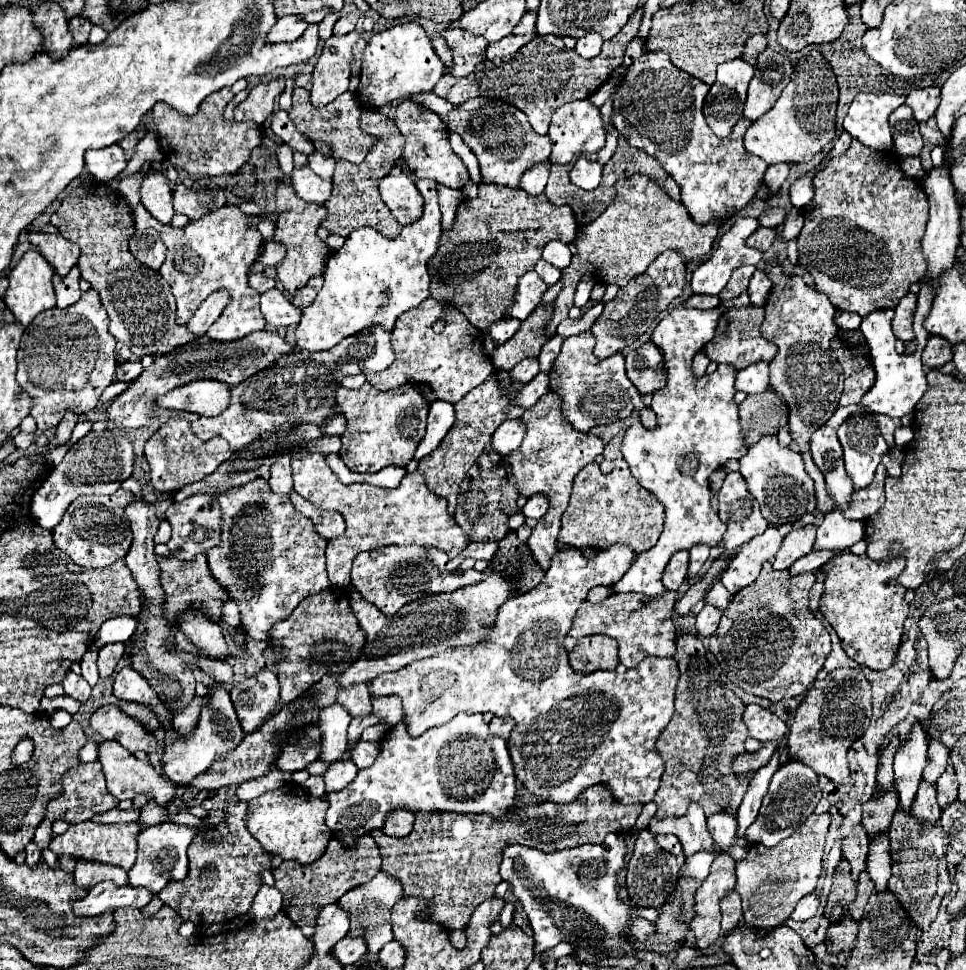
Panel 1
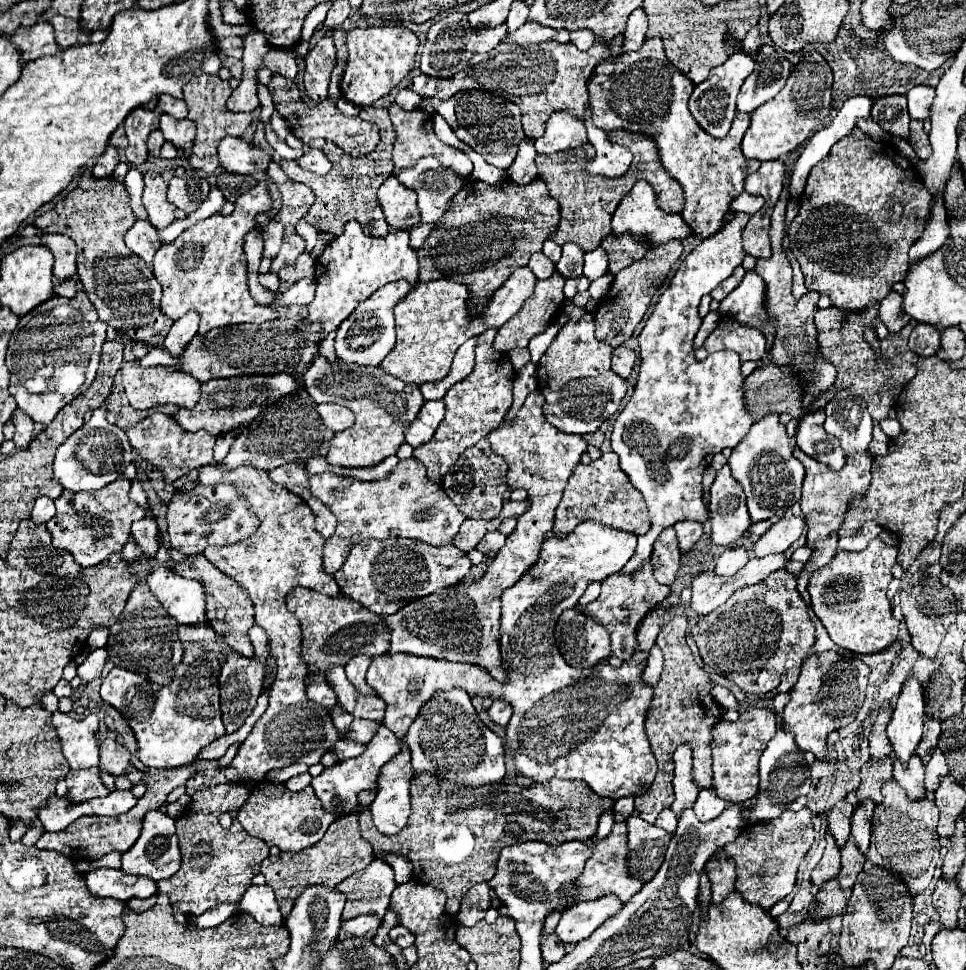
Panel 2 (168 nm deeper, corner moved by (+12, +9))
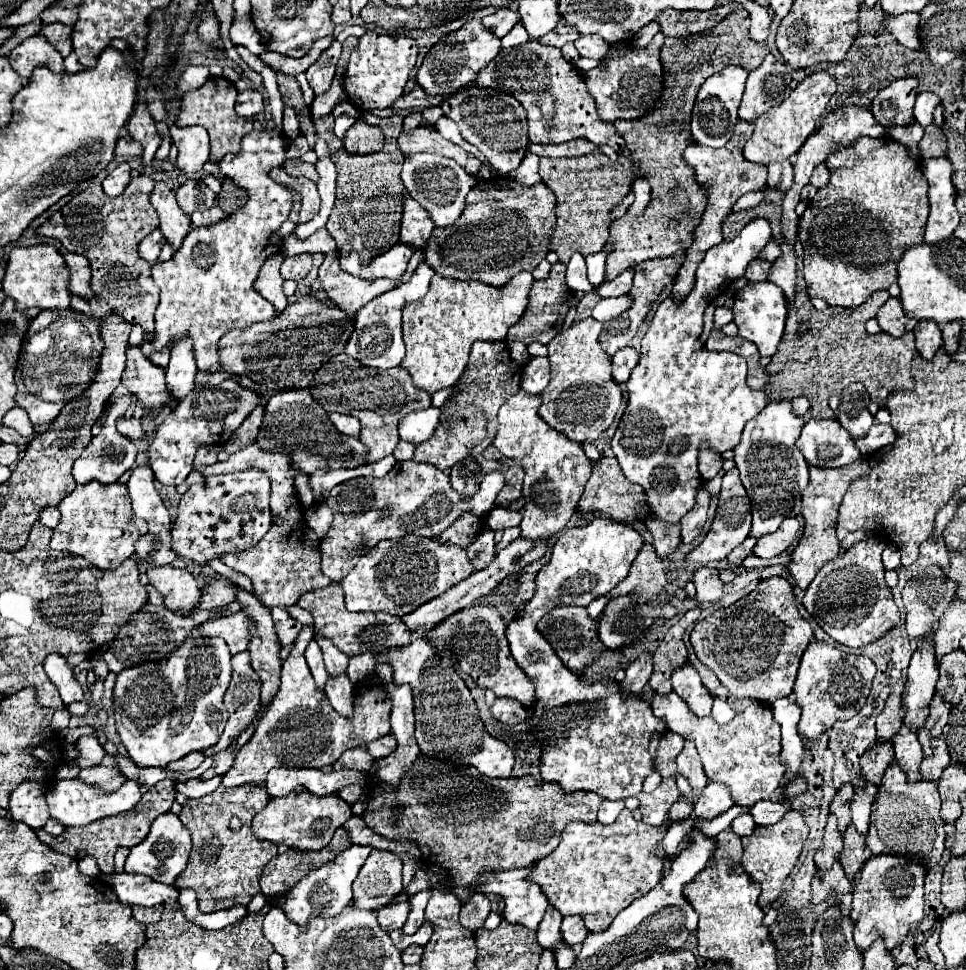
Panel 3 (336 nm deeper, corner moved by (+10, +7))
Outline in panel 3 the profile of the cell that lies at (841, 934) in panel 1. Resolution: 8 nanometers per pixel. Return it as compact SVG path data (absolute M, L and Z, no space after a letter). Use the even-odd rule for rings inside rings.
M836 862L826 874L818 872L818 876L812 880L812 902L818 904L828 898L828 894L846 894L850 892L850 882L844 876L842 866Z

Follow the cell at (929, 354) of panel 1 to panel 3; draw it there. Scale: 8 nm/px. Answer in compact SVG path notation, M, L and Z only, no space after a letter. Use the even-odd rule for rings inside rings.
M920 320L918 326L914 328L914 336L916 336L918 354L924 360L932 360L934 354L942 348L940 328L934 322L930 322L930 320Z

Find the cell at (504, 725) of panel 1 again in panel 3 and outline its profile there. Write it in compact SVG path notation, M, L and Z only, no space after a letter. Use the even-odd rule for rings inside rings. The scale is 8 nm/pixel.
M496 698L490 710L496 720L500 720L502 724L510 724L510 726L522 722L528 716L528 710L518 700L512 700L512 698Z

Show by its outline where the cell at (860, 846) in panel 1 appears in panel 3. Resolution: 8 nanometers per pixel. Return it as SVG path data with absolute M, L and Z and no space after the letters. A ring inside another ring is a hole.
M850 784L842 786L836 794L836 798L830 802L830 812L838 818L838 830L846 832L850 826L850 800L854 796L854 788Z

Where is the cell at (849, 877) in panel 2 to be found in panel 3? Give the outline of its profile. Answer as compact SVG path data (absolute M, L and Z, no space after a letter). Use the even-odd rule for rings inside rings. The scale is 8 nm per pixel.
M848 826L846 834L844 834L844 850L840 854L840 864L842 864L848 880L852 880L862 870L862 866L866 862L864 848L866 848L864 836L858 834L852 826Z

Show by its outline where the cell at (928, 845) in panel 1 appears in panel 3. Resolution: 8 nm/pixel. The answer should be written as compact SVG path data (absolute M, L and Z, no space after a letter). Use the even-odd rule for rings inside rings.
M896 762L884 772L878 786L878 794L872 806L870 830L866 836L866 846L872 854L892 854L906 856L932 868L938 864L944 852L944 822L940 818L940 794L934 782L916 782L908 784L906 774L898 768Z

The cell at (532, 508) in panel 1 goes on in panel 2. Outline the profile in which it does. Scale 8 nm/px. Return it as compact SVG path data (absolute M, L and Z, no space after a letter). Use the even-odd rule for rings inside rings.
M506 502L504 504L504 508L502 508L502 512L500 512L500 520L504 520L504 518L518 518L520 514L524 514L526 512L526 508L528 508L528 502Z

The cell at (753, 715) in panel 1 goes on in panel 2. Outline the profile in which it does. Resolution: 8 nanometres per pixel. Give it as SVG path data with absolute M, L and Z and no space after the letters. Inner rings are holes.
M712 686L712 696L716 696L716 702L722 708L738 708L734 694L728 688L724 688L724 686Z

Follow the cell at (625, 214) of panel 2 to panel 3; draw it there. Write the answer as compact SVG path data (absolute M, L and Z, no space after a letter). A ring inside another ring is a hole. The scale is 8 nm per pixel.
M638 178L632 186L632 192L634 192L634 202L628 208L628 214L640 216L644 212L644 208L648 206L648 202L650 202L650 184L648 184L648 180Z

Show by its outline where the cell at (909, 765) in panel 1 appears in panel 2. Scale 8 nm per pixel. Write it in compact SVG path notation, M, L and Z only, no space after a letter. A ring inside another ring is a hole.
M910 676L896 700L894 714L888 724L888 738L892 742L896 758L906 764L914 754L924 722L924 686Z

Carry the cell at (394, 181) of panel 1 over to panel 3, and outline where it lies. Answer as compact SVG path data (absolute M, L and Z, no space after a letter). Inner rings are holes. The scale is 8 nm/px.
M406 196L404 210L402 210L400 242L410 244L412 248L424 248L432 230L434 230L434 224L430 222L430 216L426 214L426 210L412 196Z

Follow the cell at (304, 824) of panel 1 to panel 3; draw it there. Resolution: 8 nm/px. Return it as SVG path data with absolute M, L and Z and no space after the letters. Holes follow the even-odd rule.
M308 790L296 794L290 792L282 798L270 798L266 808L252 818L252 834L258 840L274 842L276 846L288 846L296 850L320 850L328 846L334 830L344 826L344 822L352 816L350 806L338 796L314 796Z

